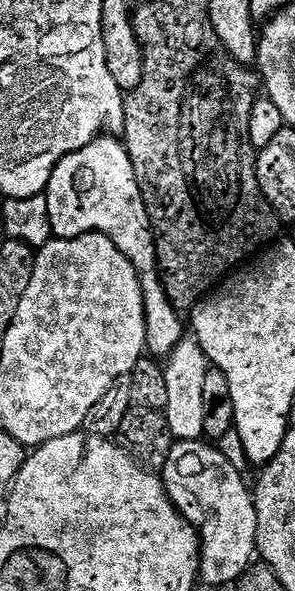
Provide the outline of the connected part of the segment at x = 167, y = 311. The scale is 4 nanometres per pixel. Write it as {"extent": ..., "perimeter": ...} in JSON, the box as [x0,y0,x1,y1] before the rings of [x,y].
{"extent":[46,136,186,359],"perimeter":[[[115,136],[97,137],[56,164],[46,196],[53,238],[67,239],[85,237],[87,233],[100,233],[103,237],[109,237],[118,251],[126,255],[140,276],[147,352],[156,359],[167,358],[185,336],[186,325],[180,322],[181,314],[170,303],[160,278],[160,269],[156,266],[156,234],[152,232],[152,220],[148,217],[128,150]]]}

